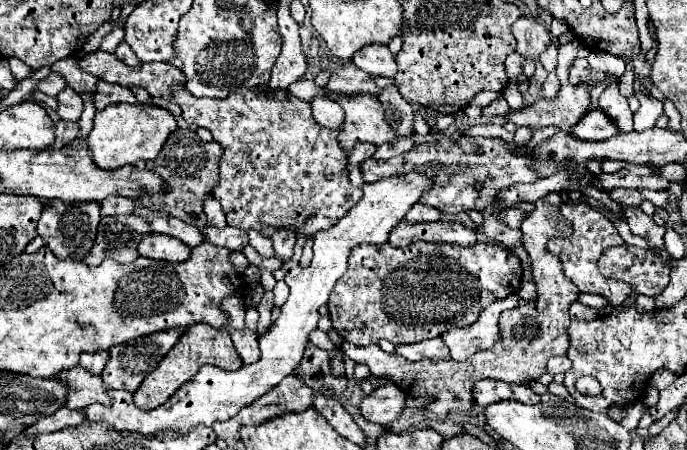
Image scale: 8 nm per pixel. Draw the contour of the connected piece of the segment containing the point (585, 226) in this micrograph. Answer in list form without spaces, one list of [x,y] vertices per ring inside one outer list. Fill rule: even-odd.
[[[564,203],[562,205],[562,215],[572,223],[574,227],[574,233],[568,237],[568,239],[552,239],[548,243],[548,249],[562,261],[564,265],[564,275],[582,291],[582,293],[596,293],[596,295],[602,295],[606,297],[612,305],[620,305],[628,295],[630,295],[630,285],[624,285],[622,281],[612,281],[612,279],[606,279],[600,275],[598,271],[598,259],[600,259],[600,253],[606,249],[606,247],[612,247],[612,245],[622,245],[622,237],[618,235],[614,223],[602,215],[600,211],[592,209],[590,205],[586,203]]]

